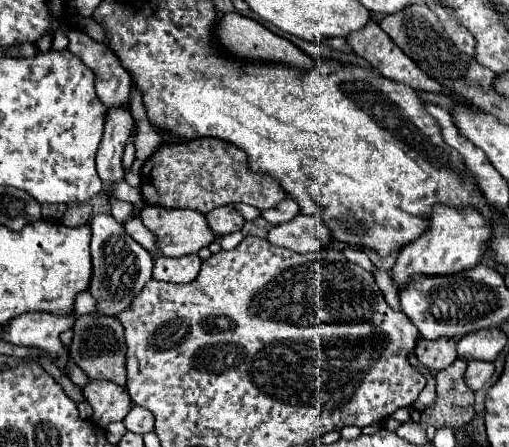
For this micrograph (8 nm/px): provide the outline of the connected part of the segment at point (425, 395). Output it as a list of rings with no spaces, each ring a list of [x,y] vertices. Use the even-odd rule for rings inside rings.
[[[414,352],[409,355],[409,362],[427,380],[427,384],[425,389],[423,389],[423,393],[421,393],[421,395],[419,395],[419,399],[415,401],[415,407],[417,407],[419,411],[423,411],[427,405],[431,405],[431,403],[435,401],[435,378],[430,373],[430,371],[418,361]]]

